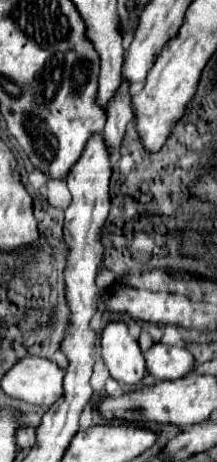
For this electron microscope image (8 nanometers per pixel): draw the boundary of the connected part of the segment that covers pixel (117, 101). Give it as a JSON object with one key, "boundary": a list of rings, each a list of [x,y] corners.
{"boundary":[[[123,79],[121,89],[117,89],[117,97],[113,97],[113,101],[109,101],[107,125],[103,129],[105,143],[107,143],[109,151],[113,153],[113,161],[117,161],[117,157],[119,157],[117,149],[119,149],[121,139],[125,135],[125,127],[133,119],[133,107],[129,105],[129,101],[131,101],[129,85],[125,85],[125,79]]]}

